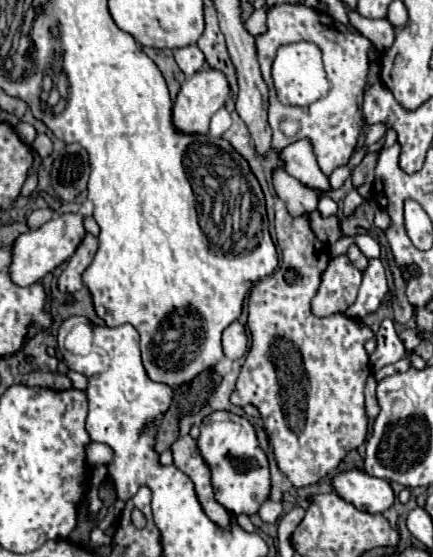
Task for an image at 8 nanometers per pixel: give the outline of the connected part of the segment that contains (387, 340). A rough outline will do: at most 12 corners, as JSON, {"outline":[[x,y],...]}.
{"outline":[[380,326],[374,370],[398,362],[406,352],[394,326]]}

